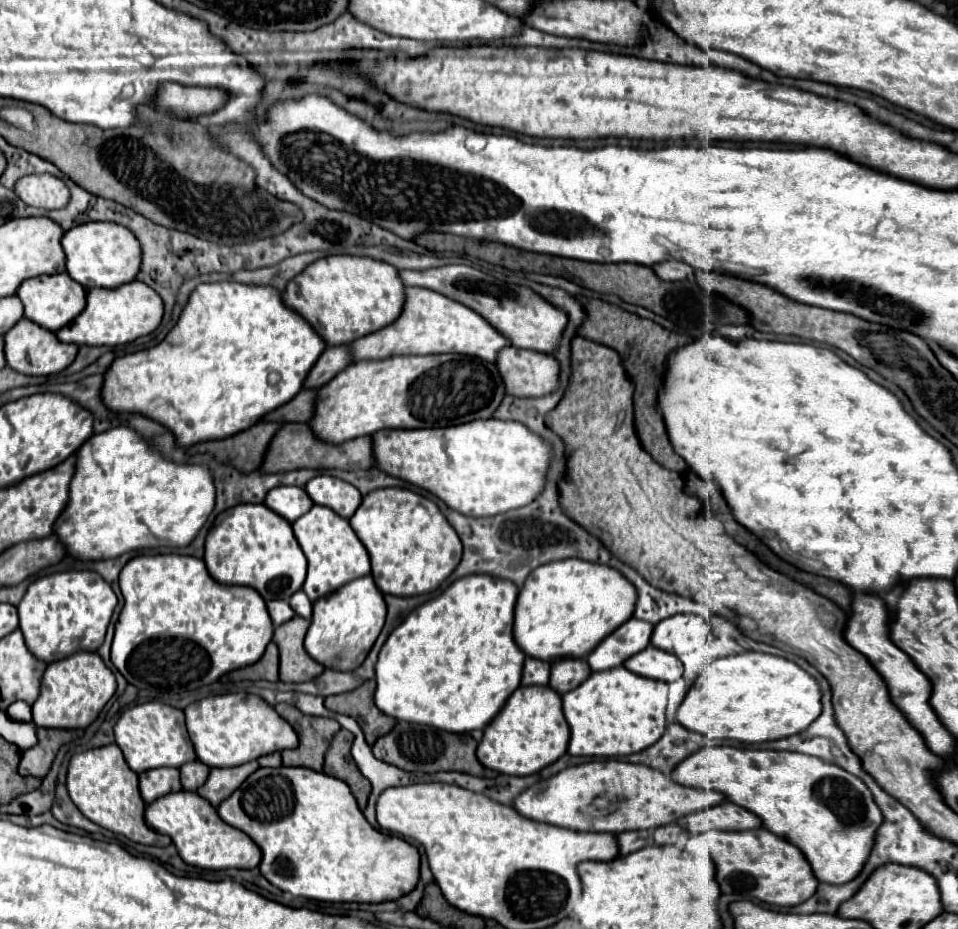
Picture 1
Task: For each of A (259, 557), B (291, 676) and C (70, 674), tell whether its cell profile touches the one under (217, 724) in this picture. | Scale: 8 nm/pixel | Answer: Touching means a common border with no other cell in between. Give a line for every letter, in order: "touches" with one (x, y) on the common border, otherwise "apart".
A: apart
B: apart
C: apart

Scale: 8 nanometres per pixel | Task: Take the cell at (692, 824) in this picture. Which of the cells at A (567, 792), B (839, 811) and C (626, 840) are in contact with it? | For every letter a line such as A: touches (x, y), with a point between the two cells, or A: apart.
A: touches (702, 809)
B: touches (746, 809)
C: apart

